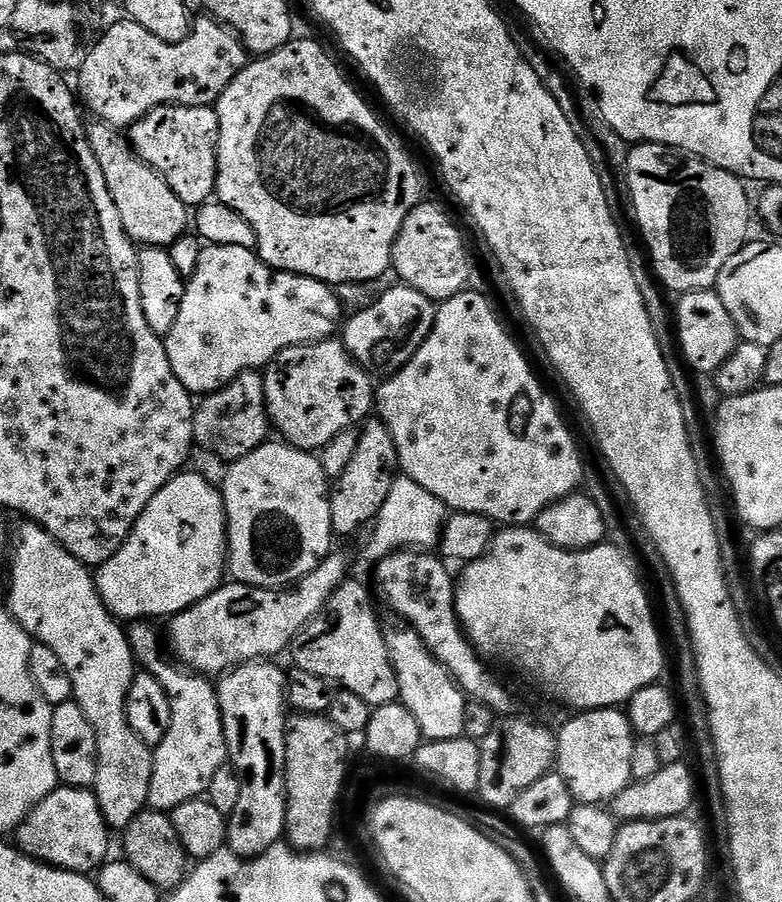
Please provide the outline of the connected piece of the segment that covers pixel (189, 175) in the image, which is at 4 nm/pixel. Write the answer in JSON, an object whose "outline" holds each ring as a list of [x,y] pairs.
{"outline":[[[161,104],[130,128],[130,144],[137,154],[168,179],[178,198],[189,206],[207,204],[216,191],[218,118],[215,107]]]}

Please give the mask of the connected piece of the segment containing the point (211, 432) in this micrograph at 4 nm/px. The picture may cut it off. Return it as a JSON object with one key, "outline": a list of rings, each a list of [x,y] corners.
{"outline":[[[259,371],[238,374],[229,384],[209,392],[195,405],[196,417],[192,420],[192,434],[197,445],[204,444],[208,452],[221,456],[224,462],[240,460],[259,444],[269,439],[270,421],[266,406],[266,386]]]}

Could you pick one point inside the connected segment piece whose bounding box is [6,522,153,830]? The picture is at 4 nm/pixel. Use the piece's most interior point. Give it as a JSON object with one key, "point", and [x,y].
{"point":[53,595]}

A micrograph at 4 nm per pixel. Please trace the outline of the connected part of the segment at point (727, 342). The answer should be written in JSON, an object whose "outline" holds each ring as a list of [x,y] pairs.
{"outline":[[[700,288],[696,292],[686,292],[674,304],[674,331],[678,341],[681,357],[693,373],[708,372],[714,374],[726,358],[735,350],[738,333],[730,310],[722,302],[715,290]]]}

